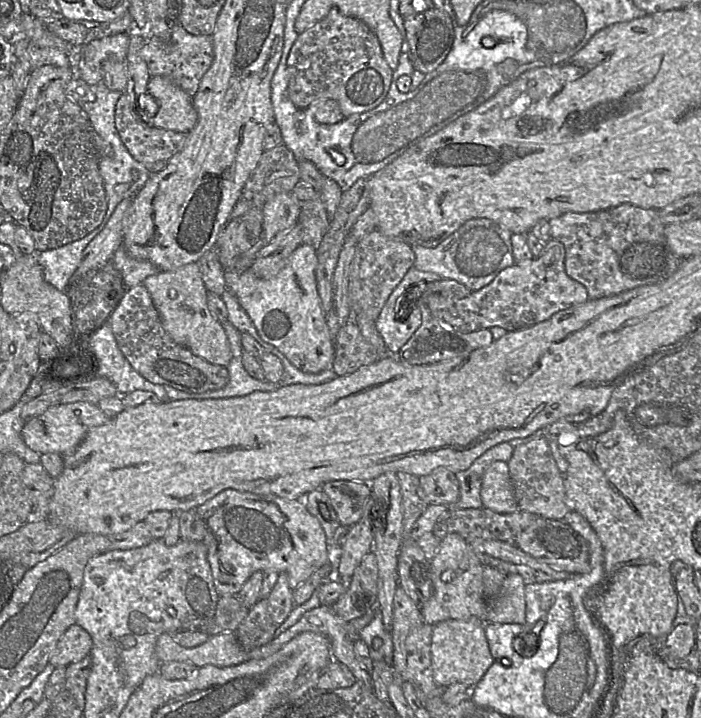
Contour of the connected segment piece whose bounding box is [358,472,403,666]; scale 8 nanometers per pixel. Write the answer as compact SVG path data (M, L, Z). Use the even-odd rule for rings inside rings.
M387 472L370 481L371 496L368 501L373 502L371 508L371 523L374 537L373 552L376 554L379 576L378 576L378 596L379 610L383 614L383 620L378 613L371 623L364 627L358 636L367 644L373 660L381 660L391 666L393 657L393 642L391 634L391 624L393 618L393 596L397 589L398 582L398 557L403 542L403 512L402 495L399 480L396 473ZM375 637L383 637L384 644L379 649L374 649L373 640Z

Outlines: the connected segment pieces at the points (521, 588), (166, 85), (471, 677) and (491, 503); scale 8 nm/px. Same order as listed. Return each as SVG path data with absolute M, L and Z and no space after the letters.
M519 574L506 576L498 594L489 601L487 621L524 623L526 612L526 582Z
M153 76L147 85L150 94L158 105L155 115L141 117L148 125L189 133L197 122L197 112L192 97L171 80Z
M449 619L433 625L432 671L438 685L446 687L453 683L463 683L472 689L482 679L493 663L485 635L485 624L478 619Z
M495 461L485 471L480 490L483 507L501 514L519 511L507 462Z

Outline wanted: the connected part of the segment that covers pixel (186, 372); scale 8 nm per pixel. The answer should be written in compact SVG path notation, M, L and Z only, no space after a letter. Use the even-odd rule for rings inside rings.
M144 284L126 290L109 322L119 349L131 366L148 381L190 394L217 390L228 382L226 367L196 356L171 339Z

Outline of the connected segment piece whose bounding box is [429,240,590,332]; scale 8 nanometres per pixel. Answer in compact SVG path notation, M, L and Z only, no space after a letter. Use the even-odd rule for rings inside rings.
M550 240L546 242L539 256L523 262L516 262L514 265L505 268L487 286L472 291L464 298L444 298L433 294L429 298L429 308L435 318L443 325L461 332L472 332L492 327L521 330L547 320L560 310L588 300L590 299L586 288L581 283L570 278L565 271L565 248L563 244L556 240Z

